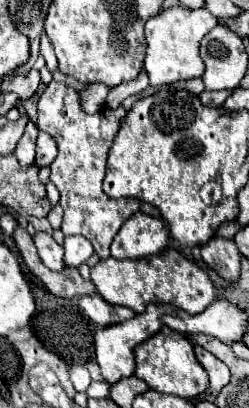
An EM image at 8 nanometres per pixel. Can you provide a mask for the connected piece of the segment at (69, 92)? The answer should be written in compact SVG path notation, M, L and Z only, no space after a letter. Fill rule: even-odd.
M48 83L38 101L38 129L48 131L58 143L58 155L50 165L50 181L60 191L60 205L64 209L62 231L64 235L82 235L92 241L100 259L110 257L110 243L122 223L140 211L138 199L112 199L102 191L102 179L108 159L108 149L124 119L124 107L108 109L88 115L80 105L80 95L62 83Z

